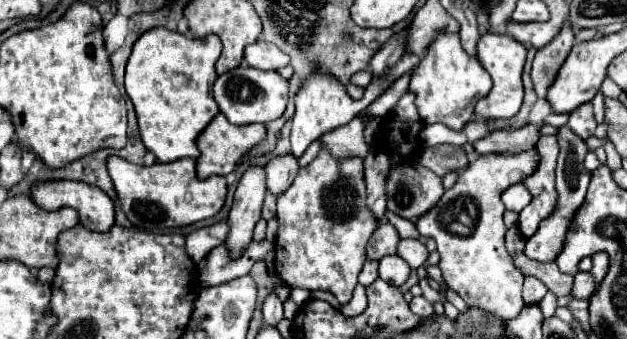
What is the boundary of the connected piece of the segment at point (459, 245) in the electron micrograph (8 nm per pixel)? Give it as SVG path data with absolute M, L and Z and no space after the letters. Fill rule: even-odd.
M538 151L526 153L490 153L480 155L464 171L458 173L458 181L452 189L444 191L434 209L418 219L418 231L424 237L432 237L440 253L440 271L446 285L456 291L468 307L478 307L498 319L514 319L522 311L522 273L514 267L512 257L506 251L504 235L506 225L502 221L504 205L500 195L506 187L520 183L538 167Z

